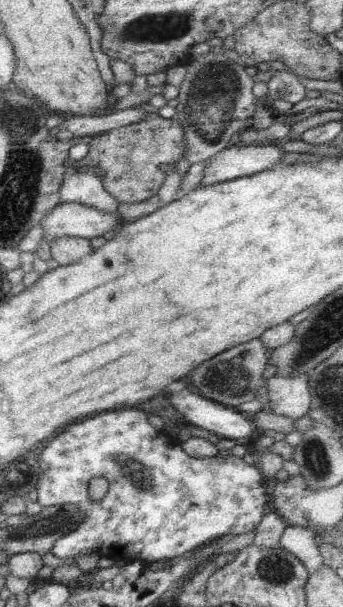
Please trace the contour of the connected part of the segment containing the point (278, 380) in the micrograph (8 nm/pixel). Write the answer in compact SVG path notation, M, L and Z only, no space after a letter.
M308 374L296 377L270 376L266 381L272 412L293 420L302 419L309 413L311 393Z

